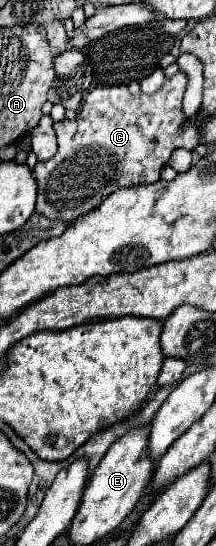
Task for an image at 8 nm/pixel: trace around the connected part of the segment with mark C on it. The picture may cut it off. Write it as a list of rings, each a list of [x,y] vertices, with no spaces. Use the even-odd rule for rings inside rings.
[[[178,71],[172,79],[166,79],[164,87],[162,87],[162,89],[158,89],[154,95],[132,97],[126,85],[96,87],[96,89],[92,89],[92,91],[86,95],[86,99],[84,99],[82,107],[78,109],[76,119],[72,119],[72,121],[70,121],[70,119],[62,119],[62,121],[54,123],[54,131],[56,131],[56,137],[58,137],[58,151],[56,151],[56,155],[54,155],[52,159],[42,161],[42,163],[36,163],[36,167],[34,167],[34,173],[36,173],[36,183],[38,183],[38,203],[36,203],[36,211],[38,211],[40,215],[48,217],[48,219],[60,219],[60,221],[68,221],[68,223],[72,223],[78,215],[84,215],[84,213],[88,213],[88,211],[96,209],[96,207],[98,207],[98,205],[100,205],[100,203],[102,203],[102,201],[104,201],[110,193],[114,193],[114,191],[116,191],[116,189],[120,189],[120,187],[156,183],[156,181],[160,179],[160,171],[162,171],[162,167],[166,165],[166,161],[170,159],[172,151],[174,151],[174,149],[178,149],[178,147],[184,147],[184,149],[194,149],[194,147],[198,145],[198,139],[200,139],[200,129],[198,129],[198,127],[194,127],[194,125],[190,125],[188,129],[180,131],[180,127],[182,127],[182,123],[184,123],[184,119],[186,119],[186,115],[184,115],[184,113],[182,113],[182,109],[180,109],[184,89],[186,89],[186,75],[182,75],[180,71]]]

